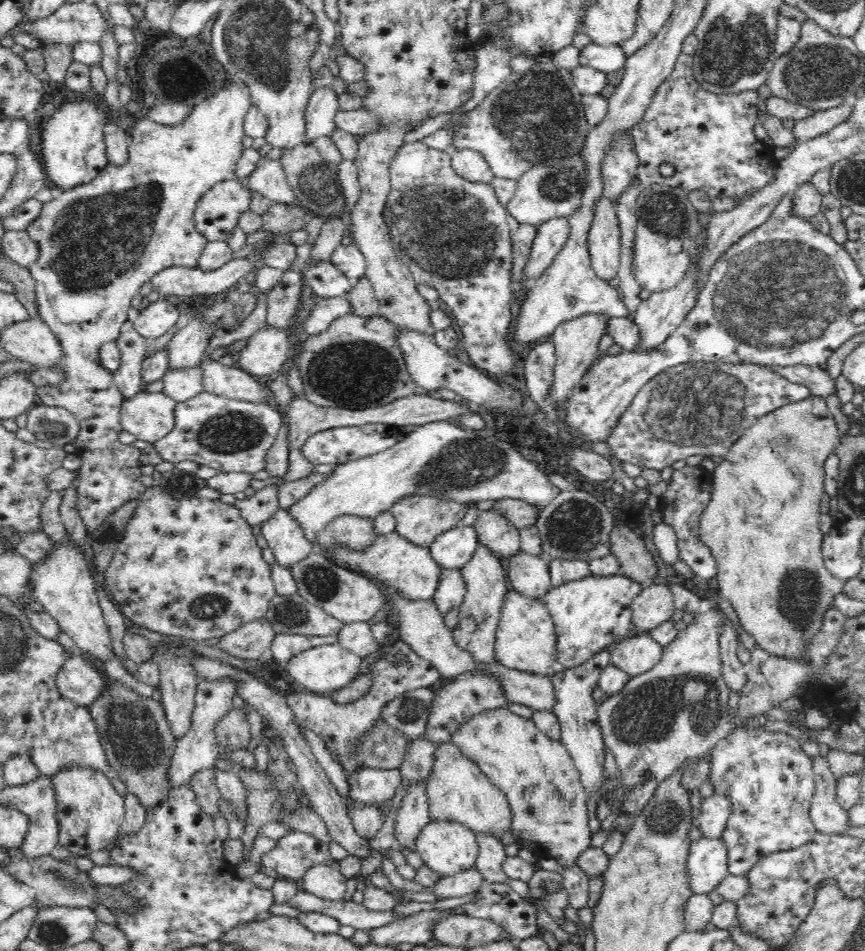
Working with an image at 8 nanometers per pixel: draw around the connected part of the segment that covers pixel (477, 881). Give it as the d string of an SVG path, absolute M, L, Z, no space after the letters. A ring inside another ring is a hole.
M474 866L458 875L438 880L436 885L433 886L433 893L444 900L446 898L460 898L460 896L477 892L483 882L482 875L480 875L478 868Z

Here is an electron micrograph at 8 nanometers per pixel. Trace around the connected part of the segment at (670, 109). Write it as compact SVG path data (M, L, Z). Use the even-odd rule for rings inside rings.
M681 52L672 70L672 74L658 86L650 106L646 106L643 120L631 130L631 137L639 158L637 178L650 188L652 184L662 184L670 188L680 187L686 194L701 190L710 196L726 196L738 198L742 203L748 200L754 192L760 192L766 184L774 180L777 160L773 158L773 150L764 141L754 135L754 126L758 121L758 91L745 90L741 93L714 94L702 89L693 71L694 59L689 54ZM670 162L675 166L675 173L671 177L660 175L660 165Z

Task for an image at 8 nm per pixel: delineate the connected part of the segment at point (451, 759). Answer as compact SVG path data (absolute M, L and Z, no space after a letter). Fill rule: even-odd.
M452 742L440 743L427 780L430 821L456 822L474 835L496 835L501 839L512 824L512 810L503 790L482 772L482 769Z

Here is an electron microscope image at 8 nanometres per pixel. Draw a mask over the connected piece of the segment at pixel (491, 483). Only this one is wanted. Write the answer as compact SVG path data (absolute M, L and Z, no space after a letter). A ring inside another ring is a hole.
M442 420L417 425L382 453L337 466L288 511L300 523L314 550L323 552L320 545L316 545L316 538L334 518L349 514L374 520L406 496L429 494L436 498L449 497L461 504L512 498L544 510L561 492L546 473L524 458L510 442L494 436L480 437L470 428Z

